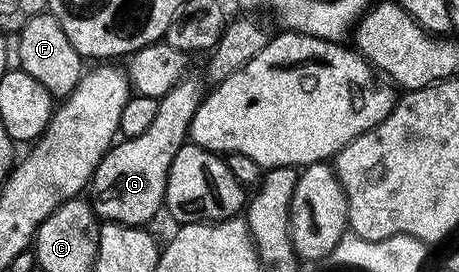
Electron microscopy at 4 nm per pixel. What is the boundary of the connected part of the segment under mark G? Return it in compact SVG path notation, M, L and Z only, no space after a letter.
M187 76L178 82L160 101L153 124L141 136L116 141L100 160L90 181L89 202L104 223L116 222L122 226L143 228L158 210L164 209L163 197L173 156L177 156L179 149L188 141L191 121L205 96L204 83L196 78Z

